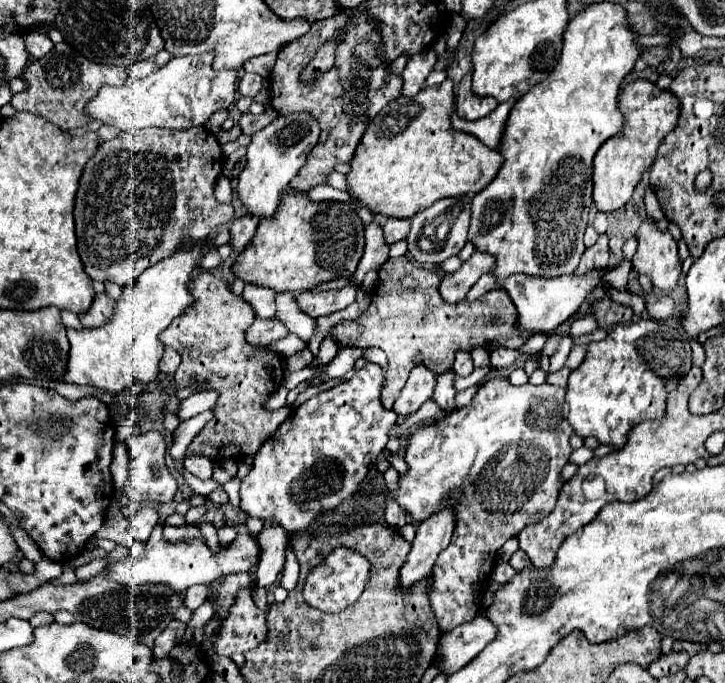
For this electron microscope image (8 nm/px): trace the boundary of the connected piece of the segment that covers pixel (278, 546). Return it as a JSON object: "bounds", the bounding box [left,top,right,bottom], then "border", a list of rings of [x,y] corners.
{"bounds":[257,525,289,589],"border":[[[271,525],[265,527],[257,541],[261,545],[261,561],[257,564],[257,586],[267,589],[271,587],[285,565],[285,545],[289,541],[289,533],[285,533],[283,527]]]}

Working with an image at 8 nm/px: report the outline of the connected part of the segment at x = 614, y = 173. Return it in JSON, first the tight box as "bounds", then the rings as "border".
{"bounds":[593,81,679,213],"border":[[[633,81],[621,93],[623,97],[619,97],[617,107],[625,119],[623,129],[599,147],[593,161],[593,201],[603,213],[621,209],[631,199],[641,175],[651,167],[659,143],[673,131],[679,117],[679,99],[669,91],[661,91],[651,81]]]}

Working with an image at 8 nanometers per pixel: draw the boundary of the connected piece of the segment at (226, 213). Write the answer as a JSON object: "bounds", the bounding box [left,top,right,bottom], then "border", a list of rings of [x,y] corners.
{"bounds":[75,127,233,287],"border":[[[205,127],[191,131],[141,129],[135,133],[119,133],[115,139],[99,145],[95,155],[83,167],[75,193],[75,235],[77,251],[85,273],[97,281],[113,281],[121,287],[137,283],[139,275],[173,255],[179,249],[193,247],[223,223],[233,219],[233,205],[221,205],[215,195],[215,181],[223,173],[223,151],[215,135]]]}

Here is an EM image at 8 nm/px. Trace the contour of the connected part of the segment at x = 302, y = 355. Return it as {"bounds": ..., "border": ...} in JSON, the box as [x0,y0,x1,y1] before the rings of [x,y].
{"bounds":[285,347,313,371],"border":[[[305,347],[303,351],[299,351],[291,357],[285,357],[285,367],[287,367],[287,371],[299,371],[299,369],[311,365],[311,361],[313,361],[313,353]]]}

